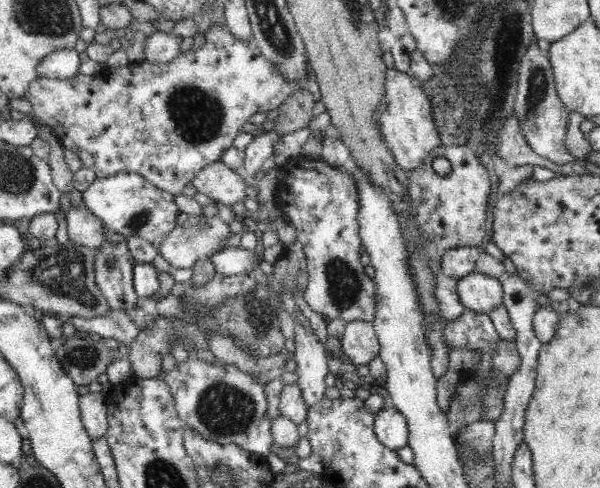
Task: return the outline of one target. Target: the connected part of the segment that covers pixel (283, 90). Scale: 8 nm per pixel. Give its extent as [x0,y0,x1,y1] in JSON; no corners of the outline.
[24,24,304,195]

